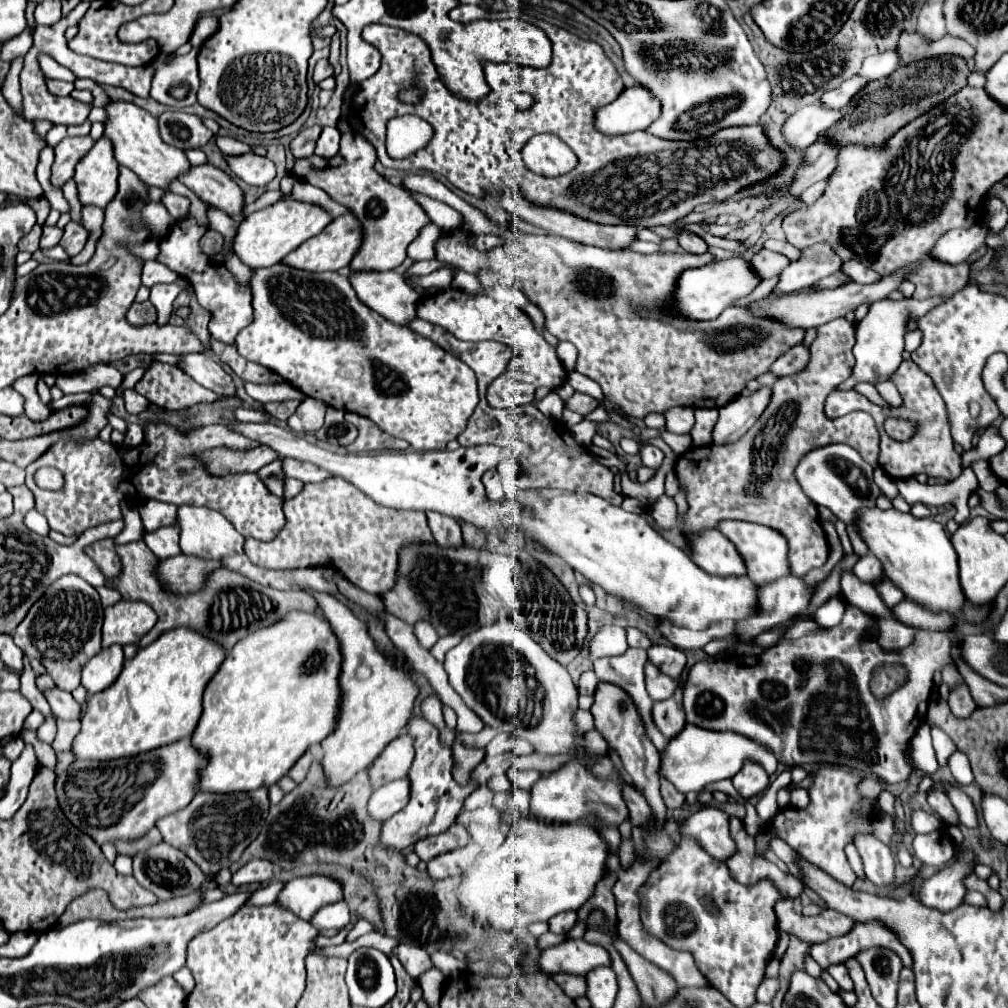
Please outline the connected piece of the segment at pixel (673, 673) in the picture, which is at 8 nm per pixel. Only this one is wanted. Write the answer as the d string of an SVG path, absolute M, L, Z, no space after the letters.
M653 645L647 653L649 653L649 661L673 679L679 679L687 665L685 653L681 649L669 647L669 645Z

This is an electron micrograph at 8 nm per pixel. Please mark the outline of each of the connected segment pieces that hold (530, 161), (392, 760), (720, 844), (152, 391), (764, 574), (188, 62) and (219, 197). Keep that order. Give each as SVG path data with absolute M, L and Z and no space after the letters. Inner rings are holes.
M557 135L533 137L521 155L525 167L543 177L561 177L577 167L577 155Z
M403 733L397 739L393 739L385 747L381 757L377 757L377 761L369 769L369 777L373 781L373 787L377 789L379 785L385 785L393 779L407 777L411 763L413 763L413 757L415 757L415 749L413 749L411 735Z
M703 807L683 823L681 833L689 833L701 841L703 849L719 861L727 861L737 853L737 845L729 833L729 813L723 809Z
M151 361L145 369L145 375L135 383L135 391L147 397L149 403L155 403L163 409L179 411L185 405L197 403L215 403L223 397L197 385L191 377L185 377L175 365Z
M721 521L719 531L743 555L743 559L747 563L747 569L749 569L749 577L751 577L753 583L765 585L765 583L771 583L779 577L791 575L789 557L787 557L789 555L789 545L785 541L785 535L781 535L777 529L767 527L767 525L759 525L759 523L749 523L749 521Z
M191 49L191 53L183 57L175 57L171 63L165 63L167 57L157 57L157 73L153 77L151 97L167 107L183 109L197 101L197 89L199 89L199 77L197 77L197 49Z
M199 165L189 171L189 177L181 177L181 183L187 185L203 203L227 213L235 225L241 225L245 219L245 193L243 189L215 165Z

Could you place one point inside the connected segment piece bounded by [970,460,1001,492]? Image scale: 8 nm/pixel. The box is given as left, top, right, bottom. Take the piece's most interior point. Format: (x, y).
(988, 481)

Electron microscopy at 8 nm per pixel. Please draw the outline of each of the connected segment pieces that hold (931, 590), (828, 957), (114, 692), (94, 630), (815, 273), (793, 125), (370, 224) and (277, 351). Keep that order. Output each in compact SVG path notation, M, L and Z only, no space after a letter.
M863 507L857 511L853 527L867 543L869 551L881 561L885 575L905 593L907 599L917 601L935 613L949 611L955 617L961 615L961 607L967 601L957 577L957 553L941 523L933 517L919 519L893 507L885 511L879 507Z
M855 925L845 937L835 937L821 945L809 947L809 953L823 969L827 969L829 965L843 963L871 947L887 947L901 957L905 967L913 965L909 951L893 937L893 933L889 933L889 929L881 929L881 925Z
M177 627L163 633L157 641L139 649L133 659L125 661L121 675L109 689L87 699L87 713L81 721L81 731L73 741L73 755L81 759L119 759L155 749L157 745L169 745L173 739L189 737L203 711L203 691L225 657L227 653L217 641L211 641L193 629Z
M65 575L51 583L43 597L29 609L13 639L25 655L45 665L59 689L73 691L79 687L83 665L101 649L101 625L103 605L99 593L81 577Z
M813 245L813 249L803 249L803 257L793 261L779 275L773 293L795 293L805 287L811 287L823 277L841 271L841 259L829 249L829 245Z
M819 101L807 107L801 107L793 117L787 119L783 133L789 145L797 149L807 149L819 135L833 127L843 117L843 109L827 109Z
M353 131L345 133L341 137L341 151L333 159L321 159L317 155L309 159L297 159L293 173L301 177L303 181L323 189L333 201L343 203L351 209L355 217L359 217L363 229L365 229L365 241L359 249L359 253L351 261L353 269L395 269L403 263L407 255L407 247L419 231L431 223L425 209L407 193L403 187L387 183L377 171L374 165L377 161L375 148L363 139L357 137Z
M279 261L271 267L251 269L251 291L255 319L235 339L245 359L273 369L273 373L285 377L289 385L307 397L341 411L369 417L385 433L405 439L415 451L445 449L451 439L457 439L461 427L467 425L479 401L475 373L453 353L443 351L411 329L393 325L389 319L363 305L347 277L337 271L309 273Z

